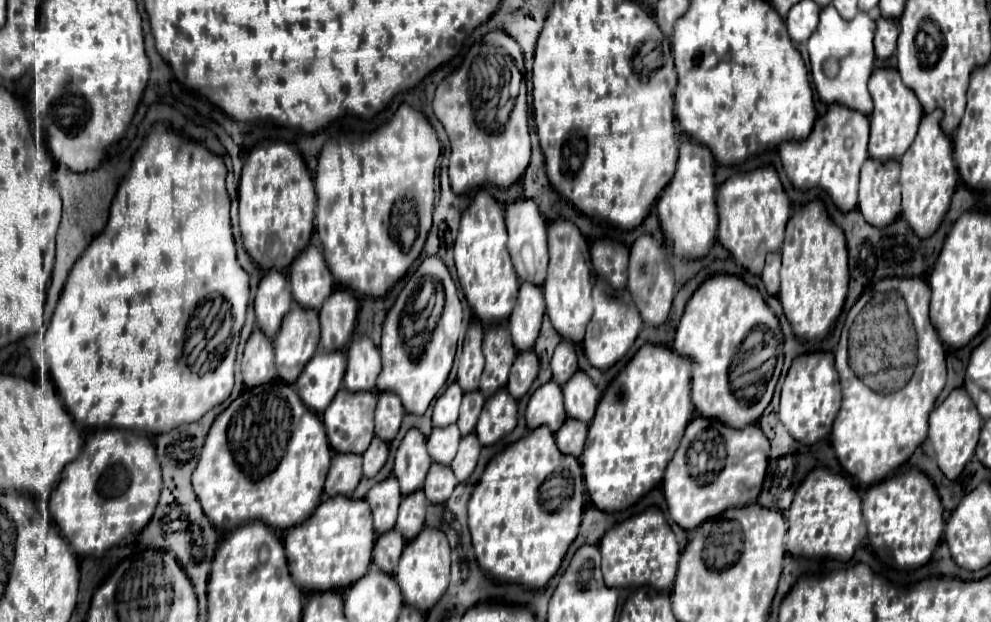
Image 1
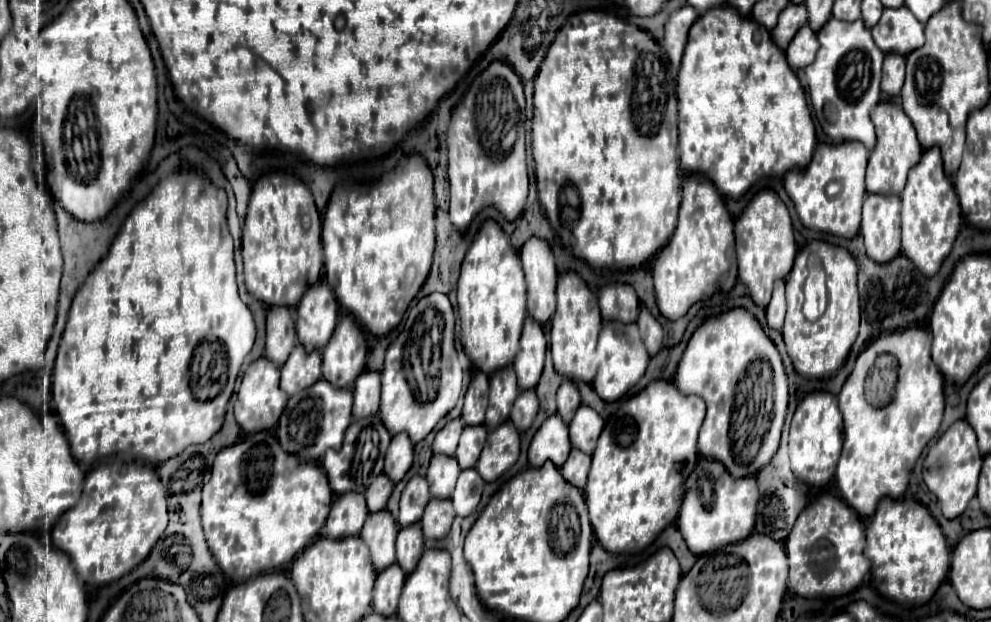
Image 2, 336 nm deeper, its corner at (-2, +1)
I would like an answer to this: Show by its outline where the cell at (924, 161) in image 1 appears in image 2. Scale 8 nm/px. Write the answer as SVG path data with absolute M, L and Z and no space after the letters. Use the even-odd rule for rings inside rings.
M930 148L922 154L922 160L910 170L908 184L900 196L902 200L902 254L914 262L914 266L932 278L958 236L964 217L958 208L958 196L950 178L942 170L942 158L938 148Z

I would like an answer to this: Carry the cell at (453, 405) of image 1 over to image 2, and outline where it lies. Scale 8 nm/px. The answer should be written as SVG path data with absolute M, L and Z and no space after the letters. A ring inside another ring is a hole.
M458 418L458 420L450 420L450 422L436 434L436 438L434 438L434 444L432 444L434 454L454 456L462 428L464 428L464 424L462 424L460 418Z

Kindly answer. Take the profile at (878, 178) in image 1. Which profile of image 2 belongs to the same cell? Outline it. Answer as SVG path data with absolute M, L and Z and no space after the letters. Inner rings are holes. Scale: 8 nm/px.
M868 194L862 210L862 228L866 254L878 264L886 264L900 254L900 198L884 194Z

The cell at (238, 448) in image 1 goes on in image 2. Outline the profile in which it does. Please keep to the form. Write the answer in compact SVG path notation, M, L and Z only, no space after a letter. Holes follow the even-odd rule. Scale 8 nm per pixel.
M258 432L254 436L242 436L238 444L224 448L216 460L214 460L214 468L212 468L212 478L210 482L204 486L202 490L202 528L206 534L206 542L208 548L212 552L212 556L216 558L216 564L220 566L220 570L234 582L244 582L248 578L260 576L260 574L268 574L274 570L284 568L284 564L290 564L304 548L308 548L320 534L320 530L326 524L330 506L332 506L334 494L330 492L330 486L326 484L326 476L322 476L322 468L318 468L316 464L298 464L298 460L294 460L294 456L286 456L286 452L282 452L282 446L278 444L278 438L274 432Z

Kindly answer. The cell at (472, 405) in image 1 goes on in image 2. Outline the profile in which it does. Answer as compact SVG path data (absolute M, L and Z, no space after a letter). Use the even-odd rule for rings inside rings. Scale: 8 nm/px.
M466 426L464 428L464 432L460 436L456 456L454 456L458 460L458 464L460 464L460 470L468 470L468 468L476 466L478 456L480 456L480 452L484 448L486 436L488 436L486 426Z

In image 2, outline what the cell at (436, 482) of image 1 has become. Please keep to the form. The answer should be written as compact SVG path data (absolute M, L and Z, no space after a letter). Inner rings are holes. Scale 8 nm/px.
M430 500L430 504L426 506L426 512L420 520L424 538L428 540L442 540L448 536L450 526L454 522L456 514L454 508L450 504L450 500Z

